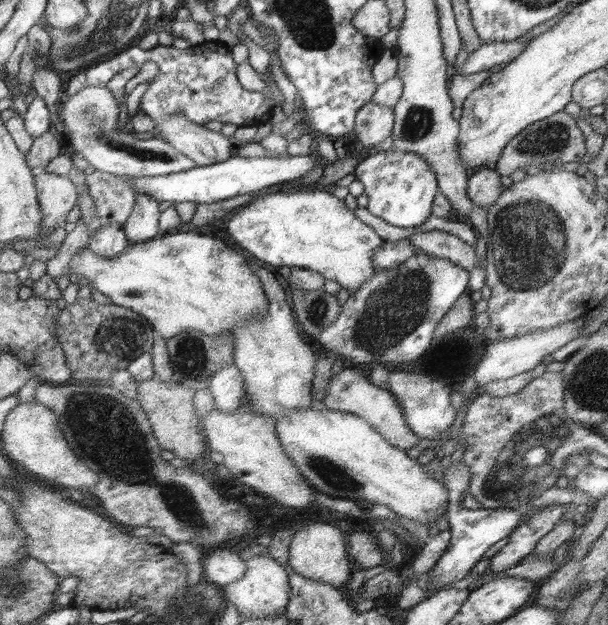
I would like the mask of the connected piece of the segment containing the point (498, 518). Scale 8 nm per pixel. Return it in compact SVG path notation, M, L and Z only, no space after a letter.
M453 462L443 474L439 474L440 480L448 491L447 521L451 532L450 542L439 561L421 579L422 586L426 590L427 597L435 594L439 589L445 590L445 585L453 581L465 580L470 571L473 572L474 566L491 545L501 541L504 537L517 527L521 519L521 509L513 508L479 508L472 510L463 507L463 494L470 487L470 467L461 462Z

